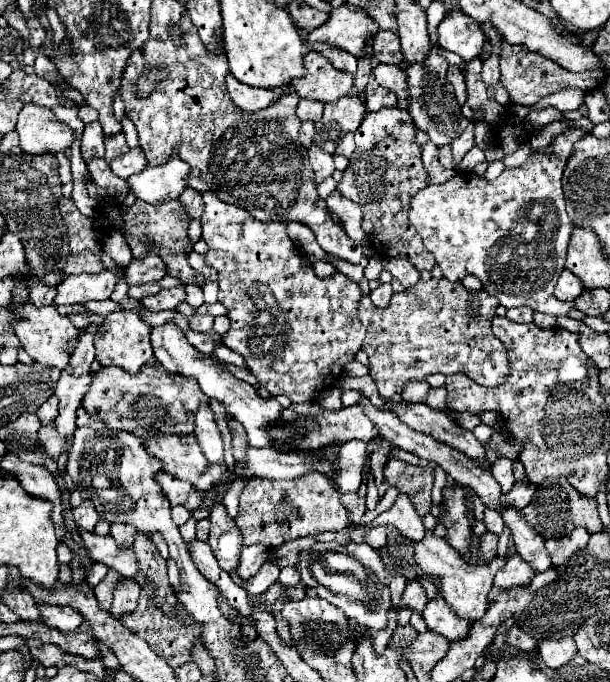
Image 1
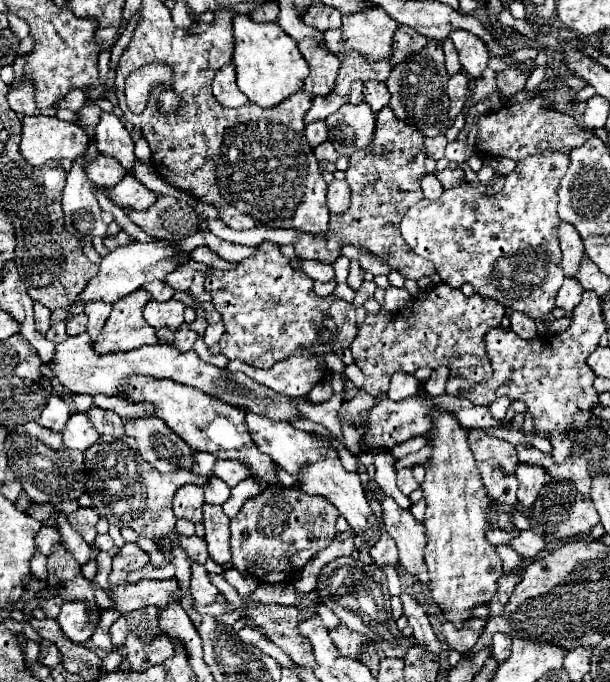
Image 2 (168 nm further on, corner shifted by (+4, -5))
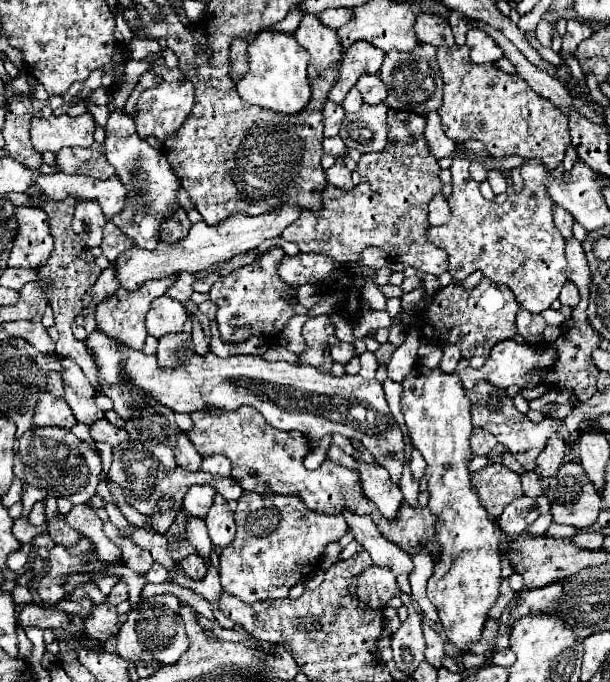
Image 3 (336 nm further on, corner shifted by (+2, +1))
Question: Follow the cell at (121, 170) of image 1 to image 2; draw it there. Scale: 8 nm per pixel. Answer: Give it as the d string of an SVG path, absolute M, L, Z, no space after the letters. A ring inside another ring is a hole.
M98 154L84 162L84 172L88 180L98 188L112 188L120 178L124 178L124 172L120 172L120 164L112 160L110 156Z

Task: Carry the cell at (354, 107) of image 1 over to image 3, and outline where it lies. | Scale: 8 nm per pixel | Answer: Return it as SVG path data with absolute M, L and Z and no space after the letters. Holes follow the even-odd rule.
M362 104L356 114L346 114L340 126L340 138L344 140L346 148L354 148L362 154L384 150L388 132L386 112L386 104Z

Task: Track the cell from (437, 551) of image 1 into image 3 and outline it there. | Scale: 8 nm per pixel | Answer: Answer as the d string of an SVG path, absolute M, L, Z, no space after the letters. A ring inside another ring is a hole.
M358 452L354 454L354 460L360 466L360 480L362 480L366 498L372 500L376 504L376 508L380 510L380 514L392 522L398 516L398 510L402 504L400 488L396 484L392 484L388 470L382 468L380 464L362 462Z

